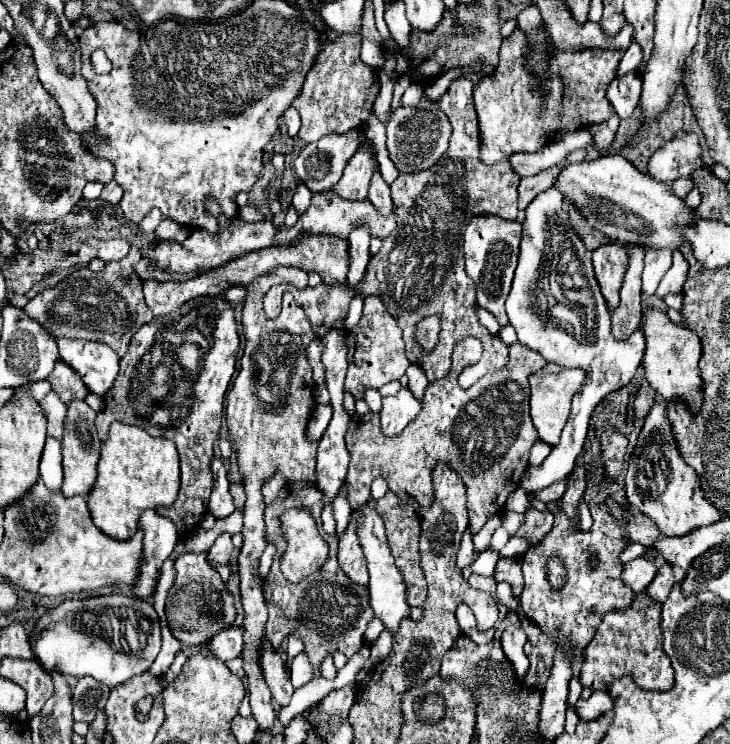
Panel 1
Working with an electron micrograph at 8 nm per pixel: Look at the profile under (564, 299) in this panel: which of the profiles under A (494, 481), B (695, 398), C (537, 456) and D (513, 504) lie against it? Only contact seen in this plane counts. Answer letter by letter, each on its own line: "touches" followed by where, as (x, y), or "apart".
A: touches (533, 350)
B: touches (645, 345)
C: touches (543, 459)
D: touches (524, 491)

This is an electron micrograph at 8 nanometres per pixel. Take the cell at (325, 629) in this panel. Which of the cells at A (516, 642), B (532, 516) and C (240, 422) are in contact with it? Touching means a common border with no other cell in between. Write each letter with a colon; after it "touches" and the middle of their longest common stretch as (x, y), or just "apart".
A: apart
B: apart
C: touches (266, 608)

